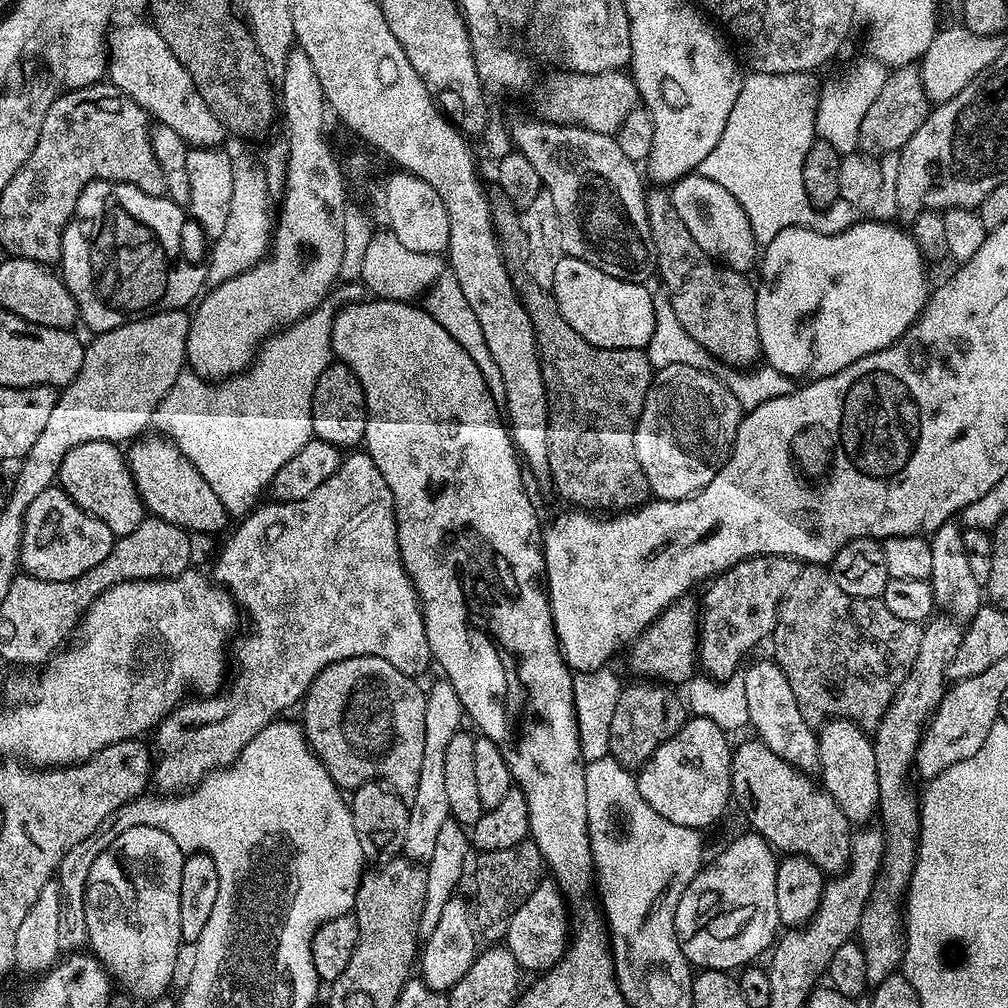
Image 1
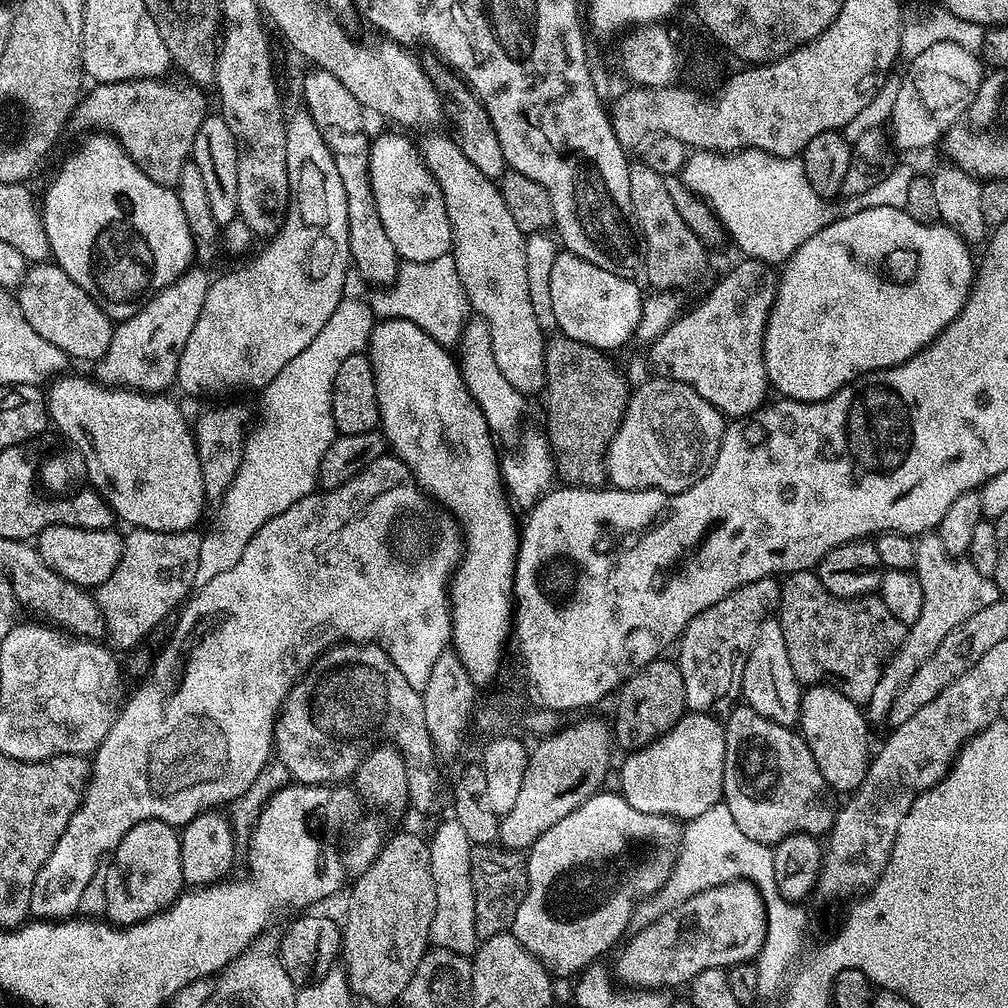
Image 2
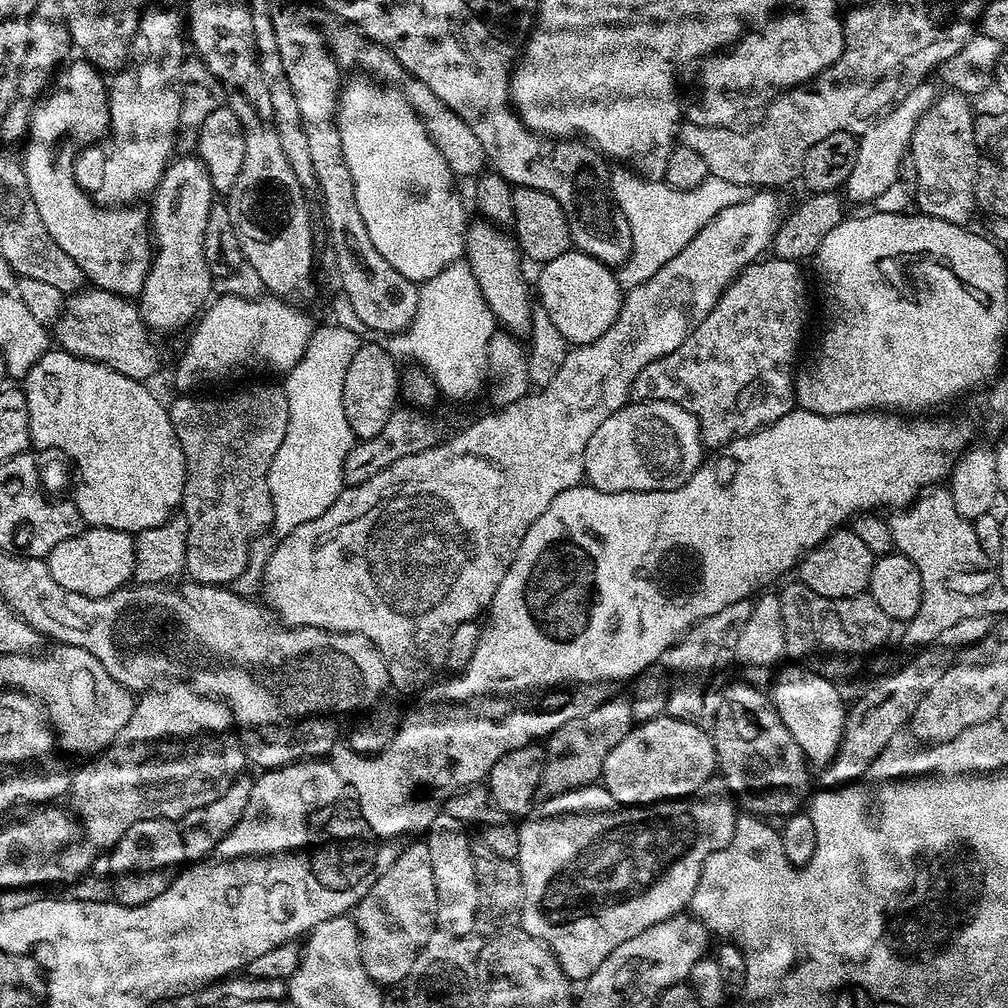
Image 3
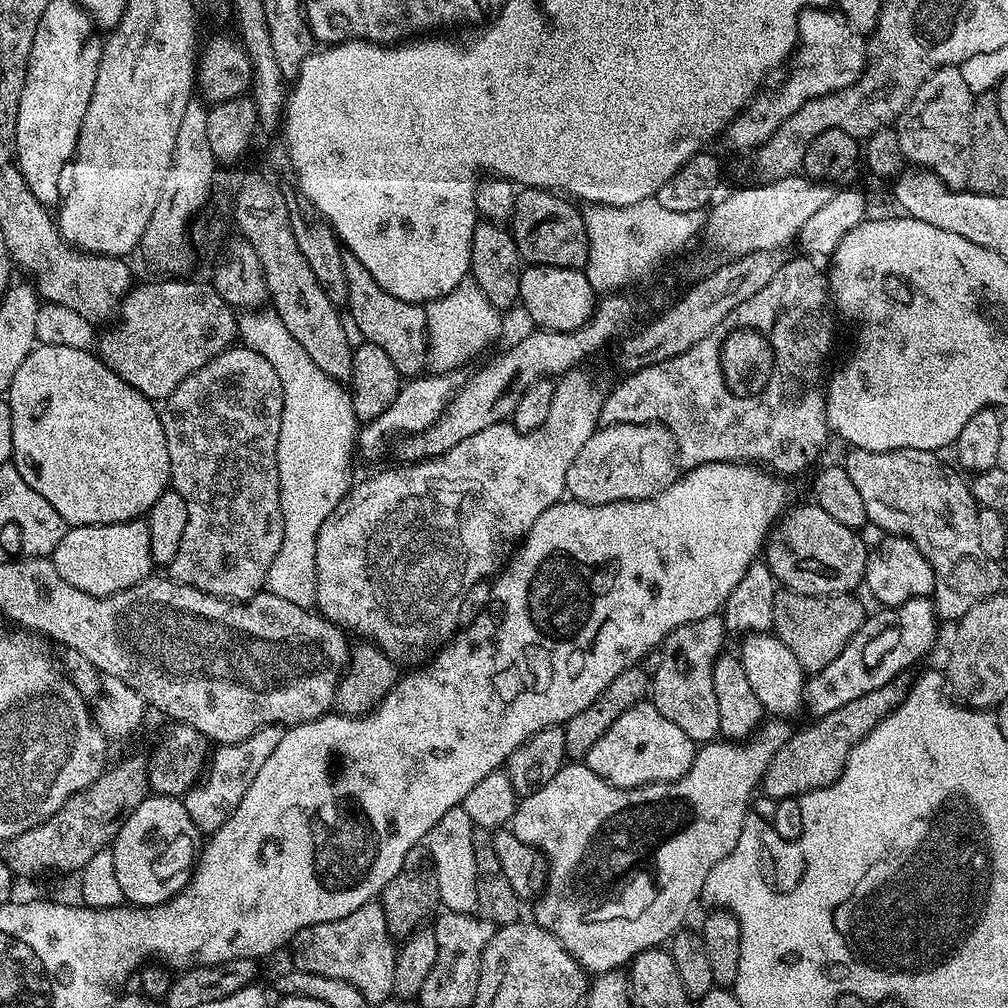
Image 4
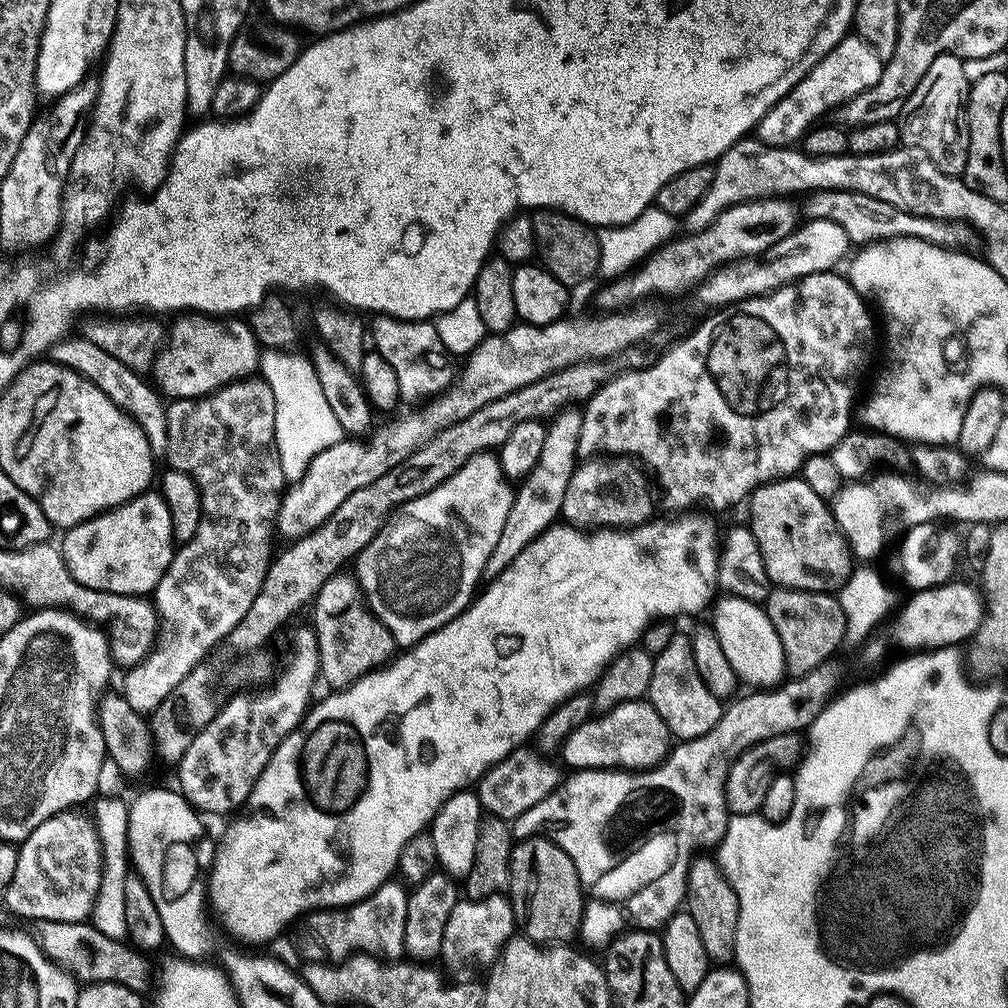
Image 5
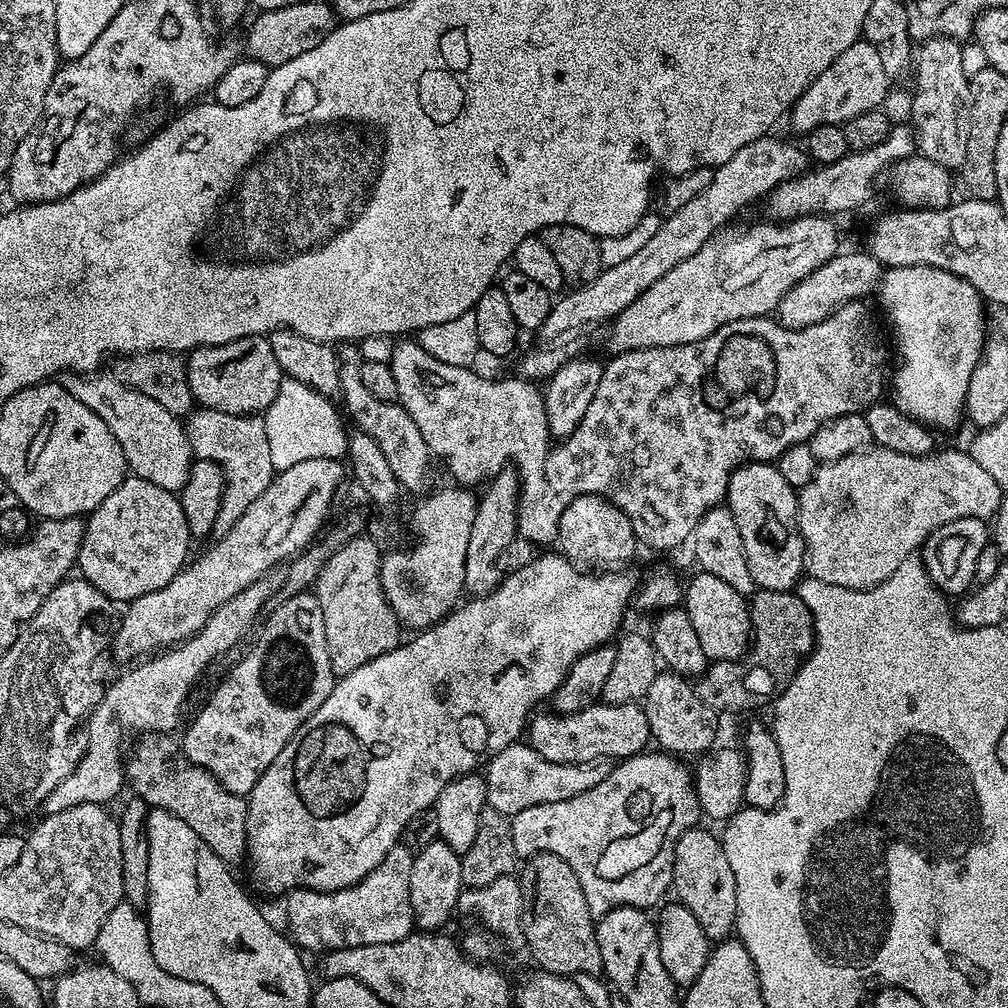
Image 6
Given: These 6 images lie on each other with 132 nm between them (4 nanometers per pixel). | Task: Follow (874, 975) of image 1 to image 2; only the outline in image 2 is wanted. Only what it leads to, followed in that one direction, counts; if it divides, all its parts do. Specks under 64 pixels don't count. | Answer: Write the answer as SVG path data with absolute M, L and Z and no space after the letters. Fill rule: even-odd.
M925 534L915 541L918 582L922 582L922 614L913 624L907 625L900 649L885 664L878 683L874 685L874 694L870 694L866 705L866 716L873 725L884 724L892 703L898 698L902 686L910 682L914 670L938 650L938 645L950 630L962 626L966 618L978 614L986 606L1002 599L1000 587L991 576L983 576L971 565L967 558L957 558L942 546L939 535ZM876 723L876 724L875 724Z

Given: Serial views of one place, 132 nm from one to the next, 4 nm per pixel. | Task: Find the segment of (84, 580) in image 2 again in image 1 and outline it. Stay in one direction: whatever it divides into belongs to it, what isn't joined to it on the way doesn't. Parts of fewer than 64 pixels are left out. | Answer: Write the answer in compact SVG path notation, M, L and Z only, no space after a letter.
M53 486L42 490L26 510L20 563L23 571L34 578L66 582L94 570L110 554L113 543L114 537L106 522L78 507L63 488Z

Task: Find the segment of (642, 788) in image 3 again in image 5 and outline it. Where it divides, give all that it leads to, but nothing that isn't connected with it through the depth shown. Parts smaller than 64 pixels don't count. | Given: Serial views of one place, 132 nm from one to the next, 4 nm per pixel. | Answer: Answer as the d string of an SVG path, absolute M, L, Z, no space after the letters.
M647 699L627 700L609 712L593 715L585 724L578 726L574 734L564 740L562 757L569 769L611 768L613 770L643 770L654 768L666 759L670 751L670 733L666 722L649 704Z

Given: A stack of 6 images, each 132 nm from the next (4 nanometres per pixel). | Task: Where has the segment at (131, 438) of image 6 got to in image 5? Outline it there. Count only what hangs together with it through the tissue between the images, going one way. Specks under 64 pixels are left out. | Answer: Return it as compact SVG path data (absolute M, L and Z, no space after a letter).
M83 334L64 336L63 339L52 345L50 356L55 363L72 368L86 377L87 380L97 384L115 404L136 420L138 426L142 426L153 453L167 453L166 414L168 409L161 393L141 373L130 370L122 362L118 362L118 358L114 358L114 354L106 354L106 350L102 350L102 346L94 346L94 342L90 342Z

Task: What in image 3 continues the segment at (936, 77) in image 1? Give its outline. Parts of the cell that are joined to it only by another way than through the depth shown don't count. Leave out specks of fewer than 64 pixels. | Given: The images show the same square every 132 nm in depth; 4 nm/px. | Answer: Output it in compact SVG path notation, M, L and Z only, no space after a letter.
M928 82L919 84L906 98L902 98L902 102L898 102L891 108L885 116L880 117L879 120L871 121L865 127L858 140L857 156L854 158L853 169L850 170L849 178L842 187L843 195L849 201L852 199L856 204L871 205L873 200L901 179L899 177L900 163L903 160L905 163L906 157L909 155L914 126L938 95L937 89L932 89L930 85L931 83Z

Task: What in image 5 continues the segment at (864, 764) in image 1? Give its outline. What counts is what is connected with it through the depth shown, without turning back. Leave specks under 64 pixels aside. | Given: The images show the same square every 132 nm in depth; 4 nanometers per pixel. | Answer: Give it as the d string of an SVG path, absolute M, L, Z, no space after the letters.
M724 594L715 601L711 612L710 626L716 632L718 643L722 645L722 654L726 654L730 666L734 666L737 681L741 685L749 684L747 687L752 690L777 687L786 676L784 651L778 630L774 630L763 607L757 601Z

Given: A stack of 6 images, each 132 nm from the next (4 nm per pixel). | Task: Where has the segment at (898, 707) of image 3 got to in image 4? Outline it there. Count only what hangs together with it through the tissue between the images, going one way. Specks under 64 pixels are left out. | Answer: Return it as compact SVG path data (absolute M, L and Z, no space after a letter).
M893 682L878 690L870 690L870 694L862 694L862 698L854 698L854 702L846 702L834 714L826 714L813 719L804 729L793 731L791 738L774 754L768 763L768 769L762 779L762 792L772 802L799 798L806 792L830 786L844 773L844 763L848 760L850 750L860 740L874 730L880 720L885 720L904 699L905 689Z

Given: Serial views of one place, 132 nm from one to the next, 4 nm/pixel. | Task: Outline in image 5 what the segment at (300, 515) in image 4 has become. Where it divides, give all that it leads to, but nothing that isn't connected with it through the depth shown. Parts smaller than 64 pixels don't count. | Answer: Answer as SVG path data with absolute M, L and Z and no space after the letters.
M264 348L260 353L258 372L270 390L274 390L274 438L278 458L282 462L282 474L285 481L299 482L310 462L314 462L322 450L345 439L346 434L342 426L338 426L338 418L334 418L334 410L330 410L322 394L311 359L292 351L296 350Z

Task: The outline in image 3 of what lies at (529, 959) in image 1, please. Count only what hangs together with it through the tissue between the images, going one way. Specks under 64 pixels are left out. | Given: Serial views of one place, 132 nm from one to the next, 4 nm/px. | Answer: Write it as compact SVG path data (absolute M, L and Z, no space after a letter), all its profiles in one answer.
M603 786L575 788L557 796L541 799L535 805L531 815L523 821L525 824L519 825L518 854L515 858L522 874L522 910L519 927L524 928L526 934L538 938L552 951L558 966L562 966L569 980L573 982L587 980L590 974L594 974L594 970L598 970L598 966L602 966L602 962L606 962L606 958L612 951L622 946L622 942L634 938L634 934L642 934L642 930L650 930L650 926L658 926L658 922L666 922L666 918L681 915L687 909L684 907L692 904L694 886L698 886L698 878L702 874L702 866L706 858L710 858L710 854L722 850L730 842L730 838L734 836L734 826L738 815L737 805L727 791L708 791L701 791L694 796L683 796L681 800L660 800L656 804L646 805L619 804Z

